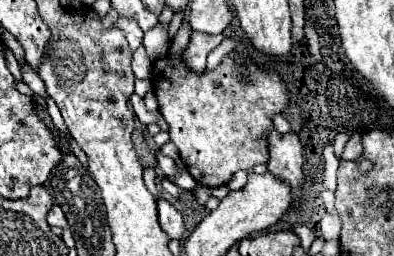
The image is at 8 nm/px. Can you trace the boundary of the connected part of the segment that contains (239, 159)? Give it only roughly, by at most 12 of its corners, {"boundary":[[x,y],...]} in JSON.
{"boundary":[[250,56],[154,62],[158,110],[200,186],[268,164],[288,88]]}

